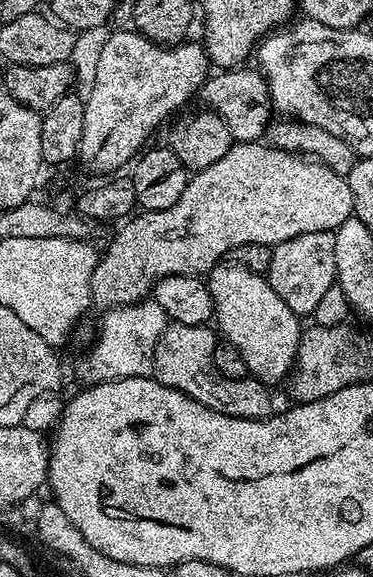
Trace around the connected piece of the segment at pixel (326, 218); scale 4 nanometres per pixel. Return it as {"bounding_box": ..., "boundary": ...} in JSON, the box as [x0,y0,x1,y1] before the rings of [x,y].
{"bounding_box":[91,140,340,308],"boundary":[[[262,140],[234,142],[230,150],[216,160],[216,164],[208,164],[208,168],[193,175],[192,184],[186,185],[180,200],[176,200],[172,208],[147,210],[130,220],[135,222],[125,223],[127,226],[111,240],[106,251],[101,251],[94,266],[91,276],[93,305],[101,308],[131,306],[134,302],[143,301],[153,291],[159,278],[165,278],[167,274],[205,275],[238,245],[258,244],[273,248],[284,240],[292,240],[295,231],[290,228],[333,227],[336,222],[334,189],[338,182],[340,186],[340,175],[332,172],[332,168],[302,154],[278,150]]]}

